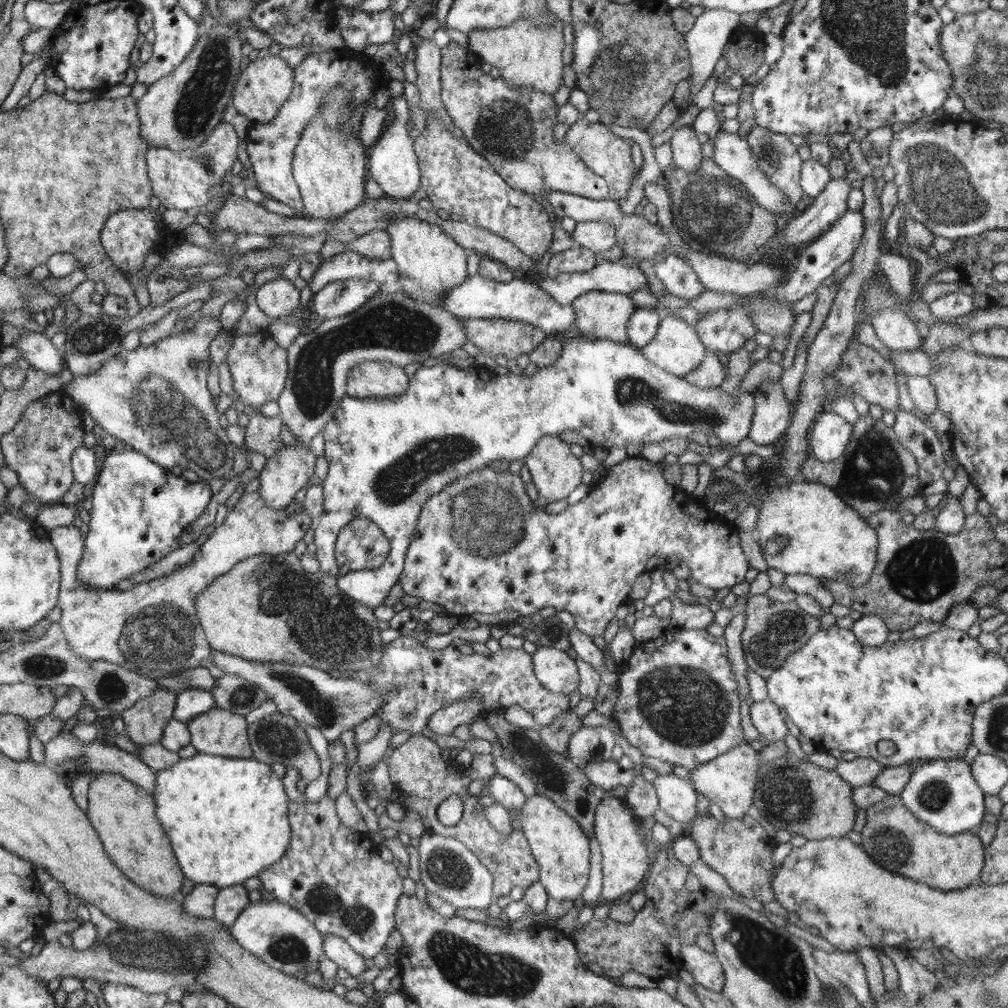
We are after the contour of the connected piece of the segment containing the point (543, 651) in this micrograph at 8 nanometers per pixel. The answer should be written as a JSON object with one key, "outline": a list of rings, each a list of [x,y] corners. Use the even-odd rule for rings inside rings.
{"outline":[[[538,646],[532,662],[538,682],[550,692],[569,696],[578,688],[580,677],[576,661],[566,651]]]}

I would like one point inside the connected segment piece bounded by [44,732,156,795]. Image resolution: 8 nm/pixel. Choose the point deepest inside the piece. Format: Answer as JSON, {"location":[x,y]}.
{"location":[93,757]}

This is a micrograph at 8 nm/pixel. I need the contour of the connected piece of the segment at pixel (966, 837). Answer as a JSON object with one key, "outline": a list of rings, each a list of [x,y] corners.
{"outline":[[[890,795],[888,798],[876,802],[866,809],[866,824],[860,831],[863,843],[859,846],[866,850],[868,857],[879,866],[890,870],[890,872],[902,877],[914,879],[916,882],[934,887],[938,890],[958,890],[977,884],[982,870],[985,866],[985,847],[980,838],[973,832],[962,832],[960,834],[944,834],[934,830],[926,822],[918,820],[908,810],[899,795]]]}

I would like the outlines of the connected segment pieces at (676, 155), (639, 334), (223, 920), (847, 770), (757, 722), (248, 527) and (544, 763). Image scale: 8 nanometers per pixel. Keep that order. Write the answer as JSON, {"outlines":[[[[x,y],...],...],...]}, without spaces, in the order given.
{"outlines":[[[[684,125],[674,132],[670,140],[673,152],[673,166],[694,173],[705,160],[702,156],[702,143],[698,141],[693,126]]],[[[637,307],[634,314],[630,314],[626,332],[631,345],[639,349],[648,346],[654,338],[661,318],[656,310]]],[[[244,885],[219,889],[214,902],[214,920],[226,927],[232,927],[248,904],[250,904],[250,898],[248,889]]],[[[856,757],[851,761],[842,758],[834,771],[854,788],[872,783],[885,767],[880,761],[868,757]]],[[[770,700],[752,703],[749,714],[760,738],[774,742],[776,740],[784,741],[784,738],[788,736],[788,726],[780,709],[776,703]]],[[[244,492],[238,504],[228,513],[226,520],[208,535],[200,552],[196,552],[194,560],[188,566],[182,566],[174,570],[172,574],[166,574],[162,578],[148,582],[138,583],[125,587],[124,590],[86,590],[78,582],[78,563],[84,552],[84,539],[81,531],[72,524],[58,526],[49,530],[51,543],[56,549],[60,561],[60,594],[58,594],[57,606],[61,608],[60,626],[66,637],[69,650],[78,658],[88,662],[104,661],[122,666],[126,670],[137,672],[140,676],[149,679],[162,679],[172,677],[184,670],[190,670],[200,666],[202,660],[209,660],[213,654],[202,623],[196,615],[196,596],[210,586],[214,578],[226,574],[234,564],[256,555],[279,555],[280,553],[292,553],[296,543],[302,539],[310,526],[315,521],[300,506],[299,500],[291,503],[285,510],[271,510],[262,501],[260,492],[251,494]]],[[[496,711],[486,716],[485,721],[498,736],[499,745],[512,754],[512,760],[522,768],[523,773],[536,785],[536,794],[550,798],[558,808],[570,814],[589,840],[590,834],[595,832],[595,812],[598,803],[604,798],[606,791],[592,784],[579,764],[570,758],[564,758],[552,752],[540,738],[536,729],[520,728],[504,719],[505,713]]]]}

